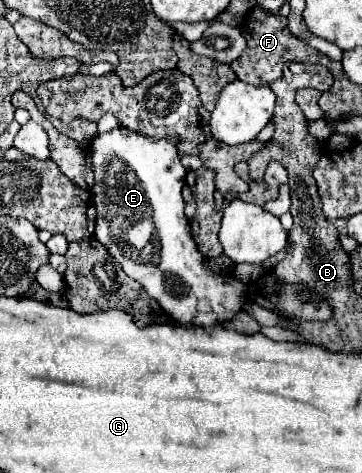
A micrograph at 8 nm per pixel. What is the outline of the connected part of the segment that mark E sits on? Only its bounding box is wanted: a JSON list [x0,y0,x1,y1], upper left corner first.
[91,127,247,327]

